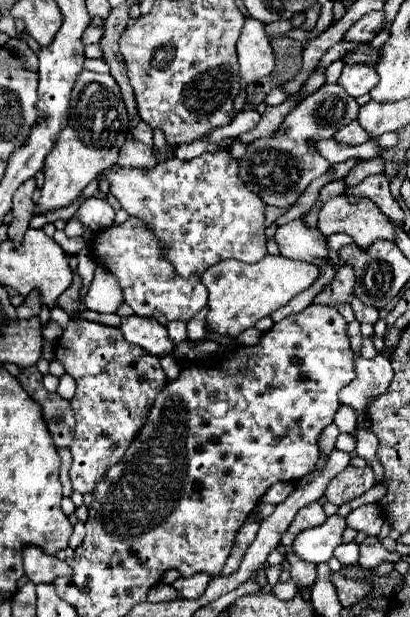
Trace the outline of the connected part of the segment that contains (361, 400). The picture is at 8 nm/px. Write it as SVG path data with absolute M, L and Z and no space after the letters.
M378 354L372 360L366 358L354 358L356 366L356 380L350 382L342 392L340 392L340 402L354 408L358 414L356 418L356 428L370 428L370 418L368 418L368 404L376 398L382 396L390 382L392 382L392 366L382 354Z

